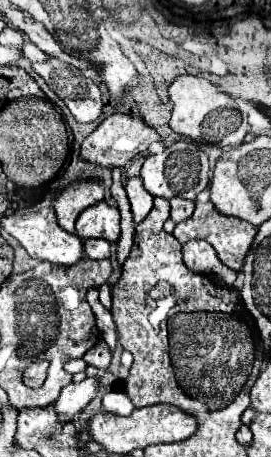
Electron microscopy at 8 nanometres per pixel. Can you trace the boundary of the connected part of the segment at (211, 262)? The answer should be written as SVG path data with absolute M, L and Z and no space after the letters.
M193 240L183 246L183 262L189 270L193 270L197 274L211 274L219 280L227 280L227 288L231 288L237 278L237 272L227 268L219 260L213 246L203 240Z

